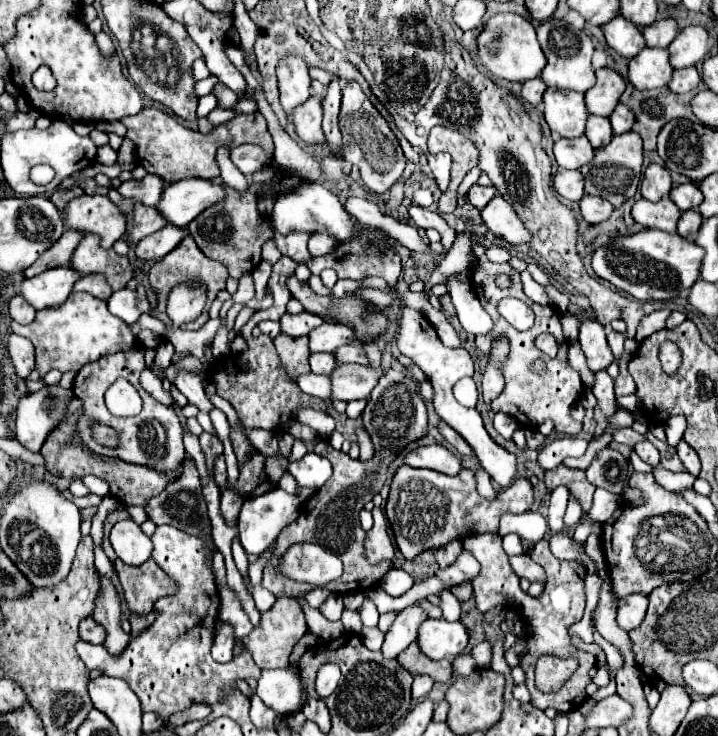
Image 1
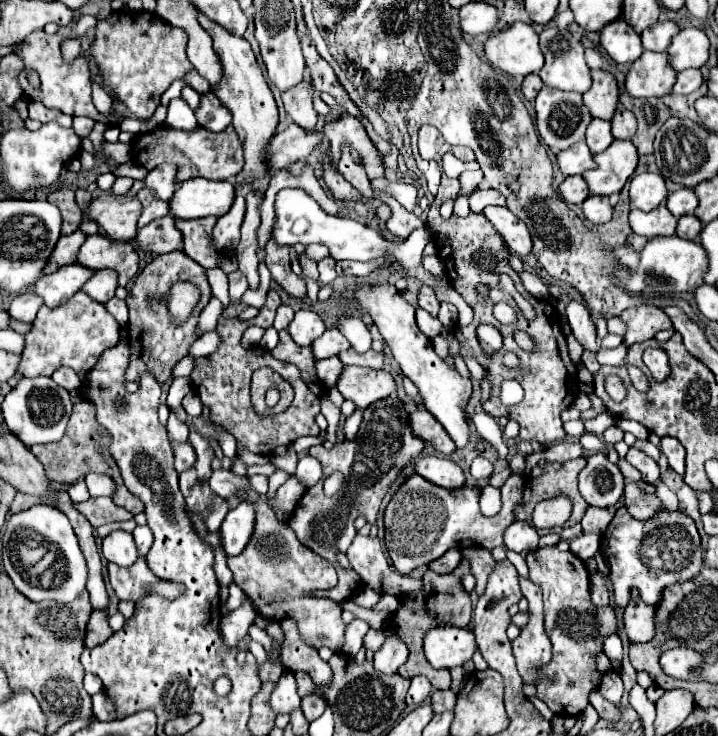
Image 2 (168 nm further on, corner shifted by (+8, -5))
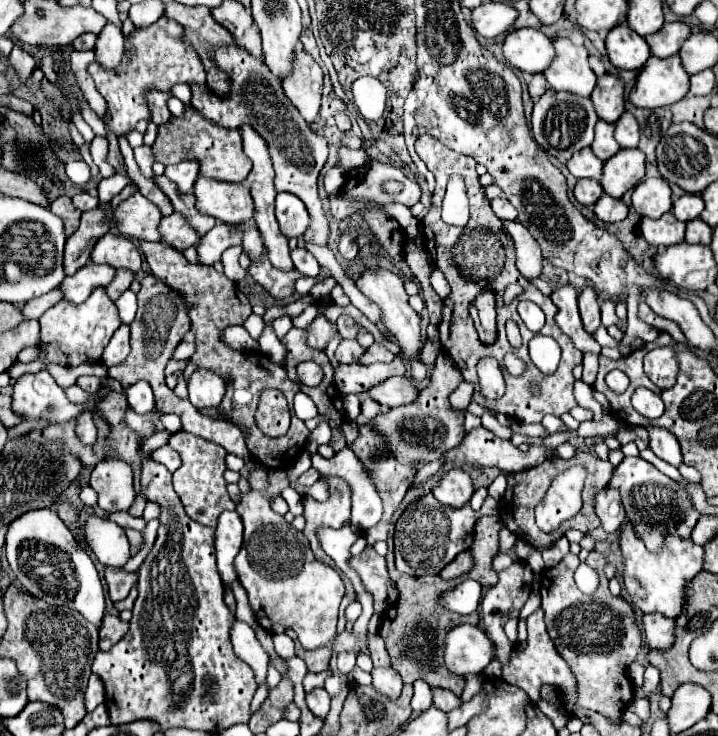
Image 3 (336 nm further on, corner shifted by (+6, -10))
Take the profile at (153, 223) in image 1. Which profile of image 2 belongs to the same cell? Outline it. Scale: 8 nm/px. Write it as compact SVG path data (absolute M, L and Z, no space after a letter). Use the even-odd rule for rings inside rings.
M150 189L138 191L138 199L142 203L142 215L138 219L138 229L144 227L144 225L148 225L154 219L160 219L160 217L168 215L168 203L156 199Z

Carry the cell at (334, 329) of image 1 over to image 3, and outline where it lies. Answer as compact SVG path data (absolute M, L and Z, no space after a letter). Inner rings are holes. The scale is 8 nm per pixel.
M342 340L340 346L338 346L338 350L336 350L336 358L342 364L354 364L364 354L366 354L366 348L362 348L356 340Z

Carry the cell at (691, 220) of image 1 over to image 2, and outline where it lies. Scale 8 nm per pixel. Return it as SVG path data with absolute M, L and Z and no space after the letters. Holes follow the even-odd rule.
M684 215L678 219L678 227L676 227L676 235L680 239L696 239L698 233L702 229L700 219L696 219L694 215Z

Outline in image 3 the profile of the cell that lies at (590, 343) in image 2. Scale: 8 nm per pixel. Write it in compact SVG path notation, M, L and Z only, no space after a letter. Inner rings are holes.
M586 286L578 296L578 306L580 306L580 316L584 322L584 328L586 328L586 332L592 334L600 326L598 292L592 286Z

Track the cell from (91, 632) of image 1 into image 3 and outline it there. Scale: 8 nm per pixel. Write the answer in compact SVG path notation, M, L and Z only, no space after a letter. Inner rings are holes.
M106 614L100 630L100 650L110 650L122 636L128 632L128 622L122 622L118 616Z

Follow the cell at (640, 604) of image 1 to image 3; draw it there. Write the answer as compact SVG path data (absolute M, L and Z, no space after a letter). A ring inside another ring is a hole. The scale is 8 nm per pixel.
M646 614L644 616L644 642L654 650L670 650L674 644L674 618L666 618L662 614Z

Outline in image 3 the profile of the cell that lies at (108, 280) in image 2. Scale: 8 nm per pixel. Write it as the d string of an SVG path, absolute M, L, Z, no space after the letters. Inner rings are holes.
M118 270L116 278L106 286L106 292L108 292L110 300L118 300L120 294L130 288L132 280L134 280L134 272L130 272L130 270Z

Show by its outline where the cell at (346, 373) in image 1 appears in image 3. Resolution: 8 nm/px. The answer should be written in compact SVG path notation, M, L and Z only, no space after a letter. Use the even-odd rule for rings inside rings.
M406 376L388 378L380 384L376 384L372 390L368 390L368 394L386 408L410 404L410 402L414 402L414 398L418 398L418 392L420 390L416 388L416 384Z

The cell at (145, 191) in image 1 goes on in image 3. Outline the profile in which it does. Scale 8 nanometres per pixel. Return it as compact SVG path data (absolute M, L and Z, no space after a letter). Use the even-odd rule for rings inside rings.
M182 160L178 164L166 166L164 174L178 186L180 192L190 192L198 178L198 172L200 172L200 166L194 160Z

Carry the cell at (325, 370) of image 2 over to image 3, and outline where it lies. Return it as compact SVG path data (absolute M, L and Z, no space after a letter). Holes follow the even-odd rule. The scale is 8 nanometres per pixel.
M396 356L390 364L340 364L334 372L334 382L342 394L362 394L386 378L402 376L406 362Z

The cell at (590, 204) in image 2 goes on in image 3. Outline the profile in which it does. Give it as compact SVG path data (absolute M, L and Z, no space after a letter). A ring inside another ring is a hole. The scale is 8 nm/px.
M602 194L600 200L594 204L594 214L602 222L620 222L628 216L628 206L620 198L610 198L608 194Z

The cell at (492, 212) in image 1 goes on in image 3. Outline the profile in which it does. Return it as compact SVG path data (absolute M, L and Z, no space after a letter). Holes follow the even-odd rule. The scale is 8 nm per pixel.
M504 222L506 232L512 236L516 246L516 268L528 280L542 276L542 252L538 242L520 222Z

